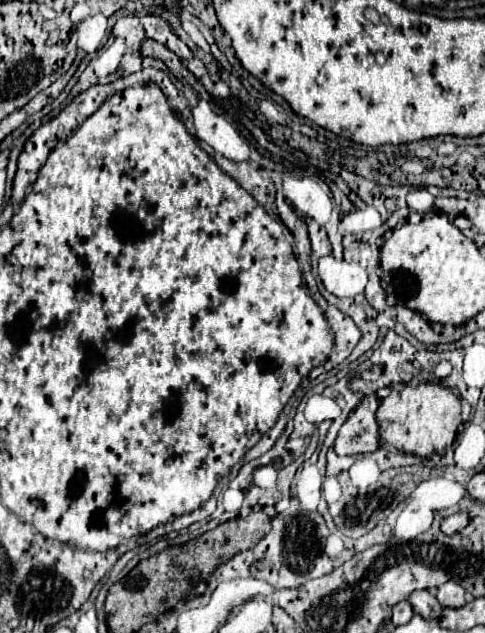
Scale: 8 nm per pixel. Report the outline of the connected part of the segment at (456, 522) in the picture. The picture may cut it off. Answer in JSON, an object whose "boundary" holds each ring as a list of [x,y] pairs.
{"boundary":[[[457,512],[457,514],[451,514],[451,516],[443,518],[443,522],[441,522],[441,532],[451,536],[453,532],[461,532],[467,524],[469,524],[469,516]]]}

